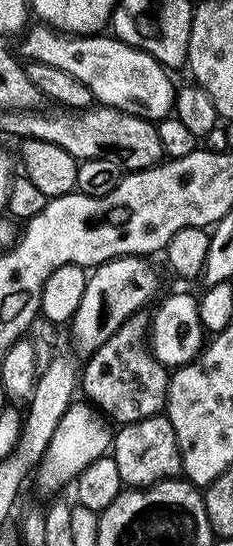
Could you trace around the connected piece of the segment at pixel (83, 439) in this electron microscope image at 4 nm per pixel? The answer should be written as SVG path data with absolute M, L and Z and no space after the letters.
M88 402L81 403L72 403L66 414L62 414L62 422L58 422L58 430L54 430L54 438L50 438L50 446L38 465L40 484L44 488L71 485L83 468L105 455L112 447L114 432L108 429L110 424L104 413Z

